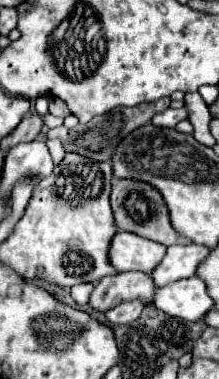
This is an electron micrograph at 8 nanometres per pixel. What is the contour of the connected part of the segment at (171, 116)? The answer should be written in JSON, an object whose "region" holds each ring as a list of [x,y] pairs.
{"region":[[[167,108],[163,114],[153,116],[153,120],[151,120],[151,122],[153,122],[155,126],[175,128],[175,124],[177,124],[177,122],[181,122],[181,120],[185,120],[185,118],[189,118],[189,110],[185,110],[185,108],[179,108],[179,110]]]}

